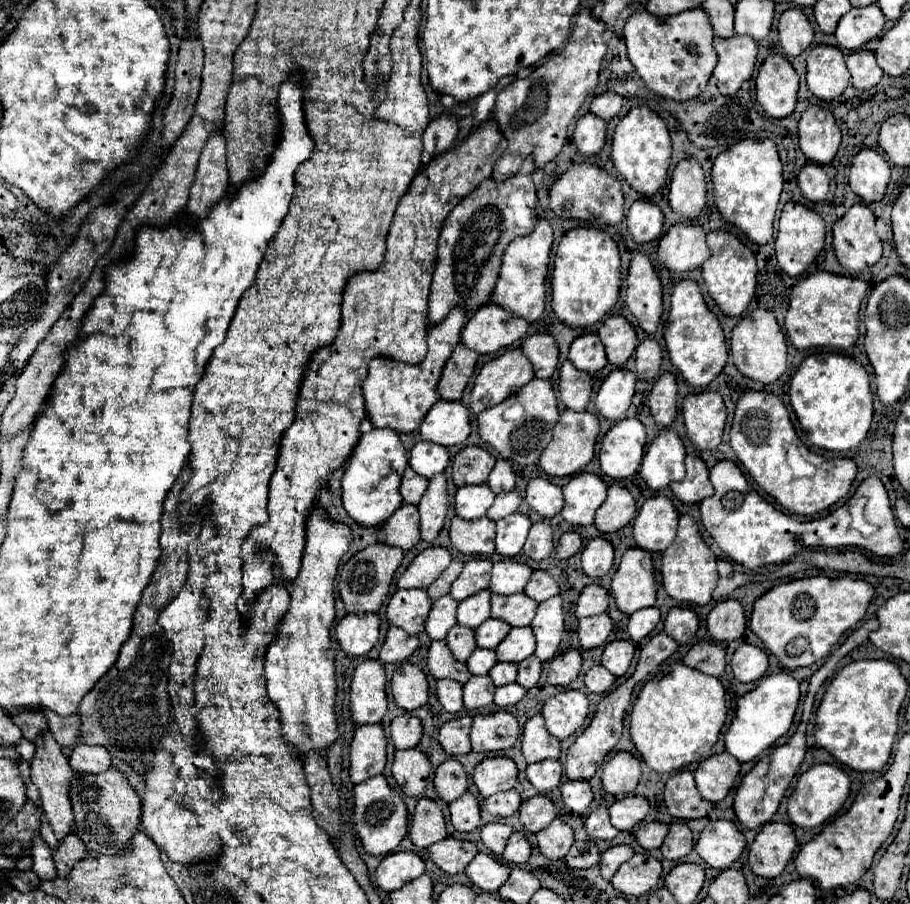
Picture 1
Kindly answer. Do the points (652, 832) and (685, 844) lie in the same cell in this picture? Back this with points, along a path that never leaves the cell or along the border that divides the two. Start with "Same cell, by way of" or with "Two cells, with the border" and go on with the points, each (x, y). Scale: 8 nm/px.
Two cells, with the border (660, 849), (661, 845), (663, 844), (663, 841), (665, 840), (665, 837), (668, 835), (670, 824)

